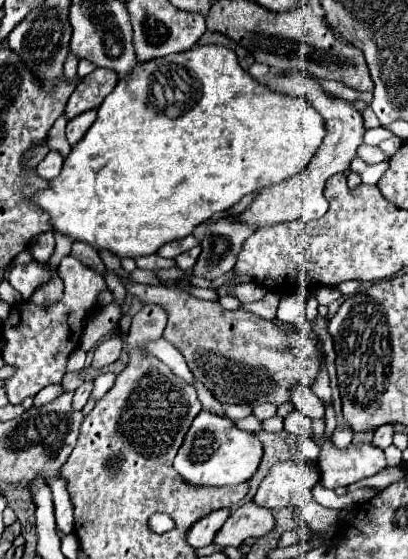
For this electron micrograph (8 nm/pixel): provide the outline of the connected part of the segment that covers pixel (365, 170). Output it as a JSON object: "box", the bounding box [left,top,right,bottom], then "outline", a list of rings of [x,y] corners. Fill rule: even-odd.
{"box":[350,159,388,185],"outline":[[[354,159],[354,163],[350,167],[352,167],[352,171],[356,171],[356,173],[362,175],[362,183],[376,185],[380,181],[382,173],[388,169],[388,159],[384,159],[382,163],[376,163],[376,165],[366,165],[360,159]]]}

